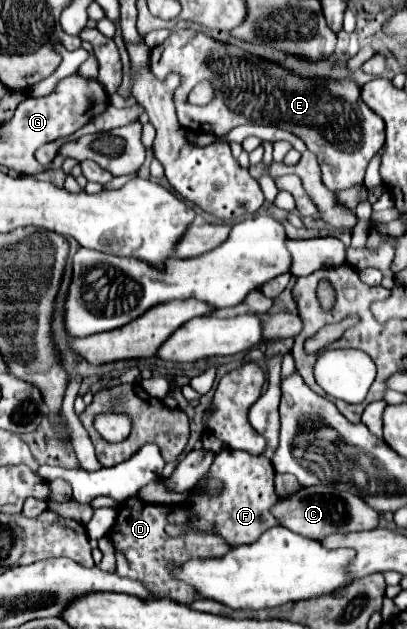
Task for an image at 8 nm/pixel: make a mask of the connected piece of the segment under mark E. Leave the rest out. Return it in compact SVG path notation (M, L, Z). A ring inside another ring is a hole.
M192 28L174 30L166 42L152 48L150 70L154 72L154 76L158 80L164 80L164 74L170 74L170 72L176 72L182 76L182 84L174 92L174 104L176 104L178 122L186 130L190 130L194 134L208 132L214 136L224 136L232 128L242 126L242 124L284 128L284 130L296 134L298 138L302 138L304 144L308 146L308 150L316 154L318 164L322 168L322 182L332 192L362 184L368 162L384 146L384 120L364 104L364 100L360 98L360 86L356 84L354 78L342 78L342 80L300 78L298 74L282 68L280 64L252 56L250 52L246 52L246 56L242 58L242 56L238 56L236 44L220 42L206 32L198 32ZM202 80L208 80L210 84L214 84L214 100L206 106L194 106L188 102L188 94Z

